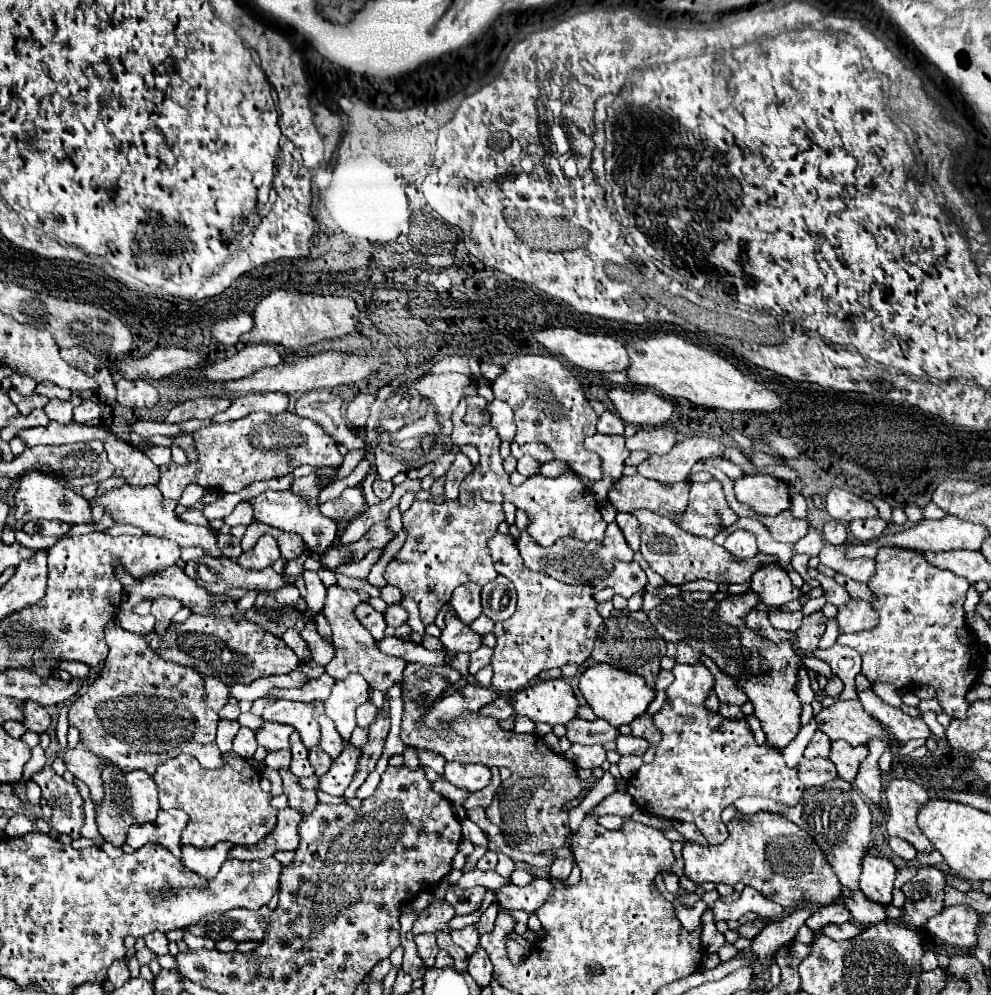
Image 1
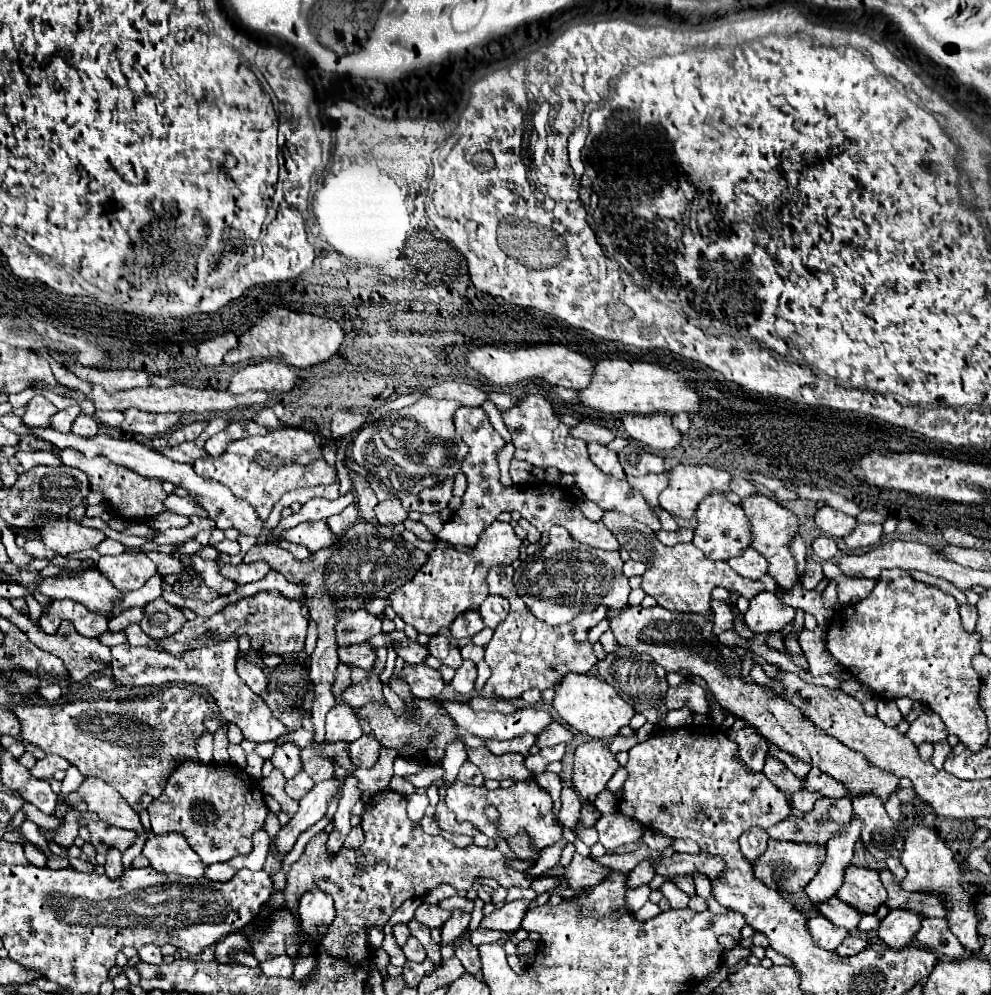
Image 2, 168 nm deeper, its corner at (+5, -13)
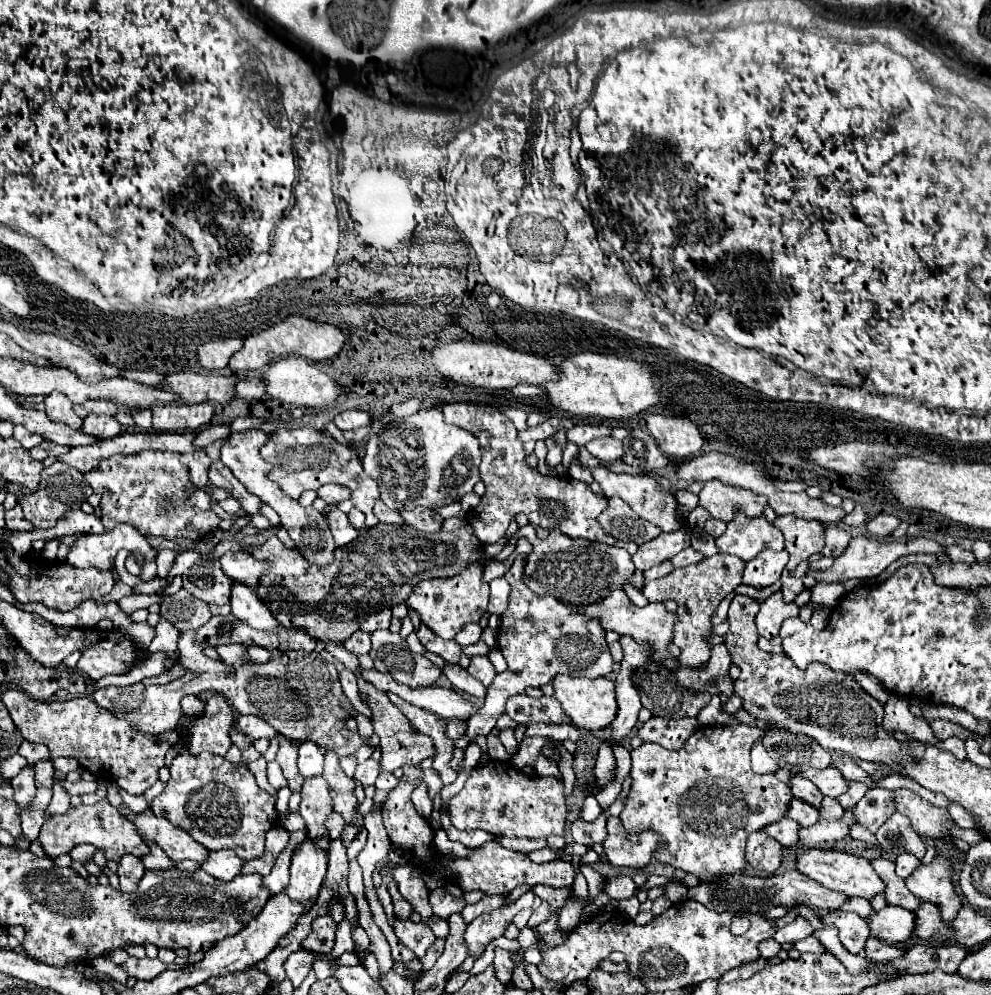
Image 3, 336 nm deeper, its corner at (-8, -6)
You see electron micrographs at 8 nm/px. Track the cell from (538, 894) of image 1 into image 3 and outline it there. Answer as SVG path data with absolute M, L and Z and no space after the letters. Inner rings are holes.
M527 891L515 903L505 905L505 907L499 907L499 909L491 911L491 913L485 913L485 915L477 917L475 921L471 921L467 925L467 931L465 931L465 941L469 945L469 953L471 955L481 955L483 949L487 947L487 943L491 943L493 939L501 937L507 931L509 923L513 921L513 917L519 911L531 907L533 897L535 895L531 891Z

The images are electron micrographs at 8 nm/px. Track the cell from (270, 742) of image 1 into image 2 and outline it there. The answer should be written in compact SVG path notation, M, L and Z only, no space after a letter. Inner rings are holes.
M284 744L276 750L272 758L274 768L282 770L286 778L294 778L300 768L302 768L302 758L300 758L300 748L296 744Z

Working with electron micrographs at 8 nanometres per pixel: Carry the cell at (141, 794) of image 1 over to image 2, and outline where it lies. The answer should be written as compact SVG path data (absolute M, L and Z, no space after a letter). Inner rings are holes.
M82 812L78 818L78 824L80 828L88 828L90 844L96 848L98 854L106 854L108 848L116 848L124 852L136 840L136 834L132 830L120 830L101 820L94 812Z

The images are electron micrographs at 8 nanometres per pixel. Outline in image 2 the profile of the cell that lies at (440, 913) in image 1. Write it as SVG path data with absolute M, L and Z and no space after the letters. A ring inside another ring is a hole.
M420 904L416 908L416 920L428 928L440 928L450 918L450 914L452 914L450 910L432 904Z

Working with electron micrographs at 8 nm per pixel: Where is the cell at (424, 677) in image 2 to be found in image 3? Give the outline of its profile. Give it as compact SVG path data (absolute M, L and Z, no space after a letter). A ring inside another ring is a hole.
M379 629L371 637L373 649L369 651L369 655L375 661L375 669L381 673L389 673L397 683L411 689L433 687L443 675L441 669L425 655L413 653L399 633Z

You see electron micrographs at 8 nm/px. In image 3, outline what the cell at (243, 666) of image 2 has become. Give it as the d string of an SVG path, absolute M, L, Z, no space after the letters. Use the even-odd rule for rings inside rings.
M233 643L233 645L225 645L225 647L217 647L217 653L221 655L221 659L231 665L231 667L241 667L247 665L247 647L241 643Z

